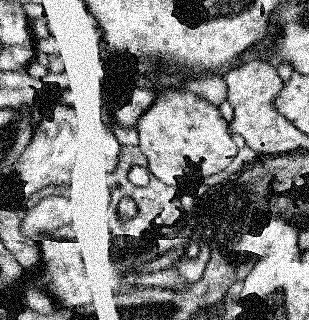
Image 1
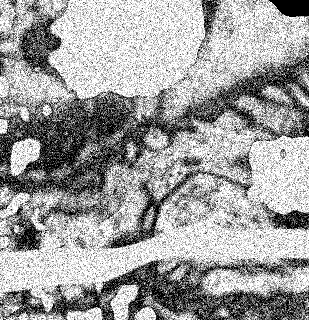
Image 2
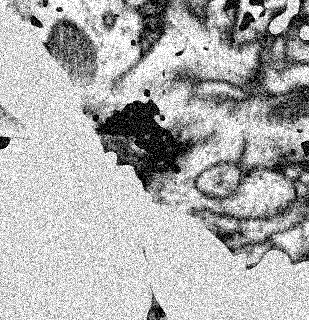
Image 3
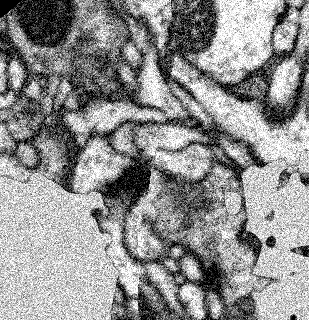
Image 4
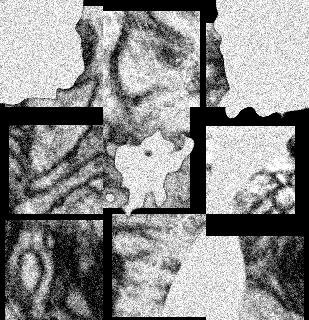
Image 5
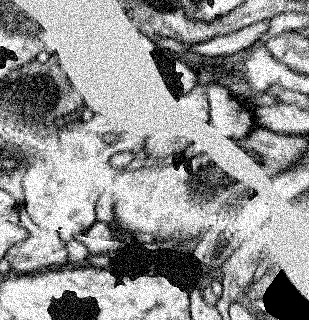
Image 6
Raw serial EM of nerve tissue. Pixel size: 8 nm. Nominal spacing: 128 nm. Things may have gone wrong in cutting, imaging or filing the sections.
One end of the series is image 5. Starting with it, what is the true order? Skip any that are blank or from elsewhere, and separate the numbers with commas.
5, 4, 3, 2, 6, 1

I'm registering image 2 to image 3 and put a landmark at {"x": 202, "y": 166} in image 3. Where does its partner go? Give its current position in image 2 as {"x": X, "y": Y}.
{"x": 212, "y": 147}

